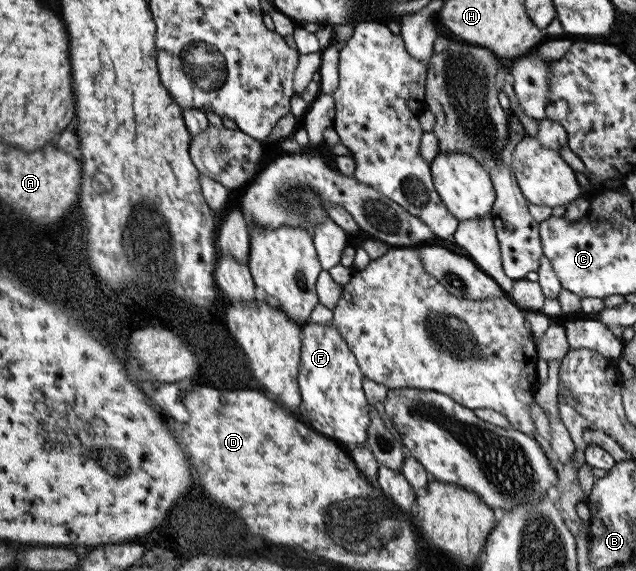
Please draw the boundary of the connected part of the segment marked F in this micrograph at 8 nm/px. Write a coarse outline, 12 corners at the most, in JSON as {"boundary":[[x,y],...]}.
{"boundary":[[305,323],[297,382],[309,425],[365,445],[363,373],[331,323]]}

